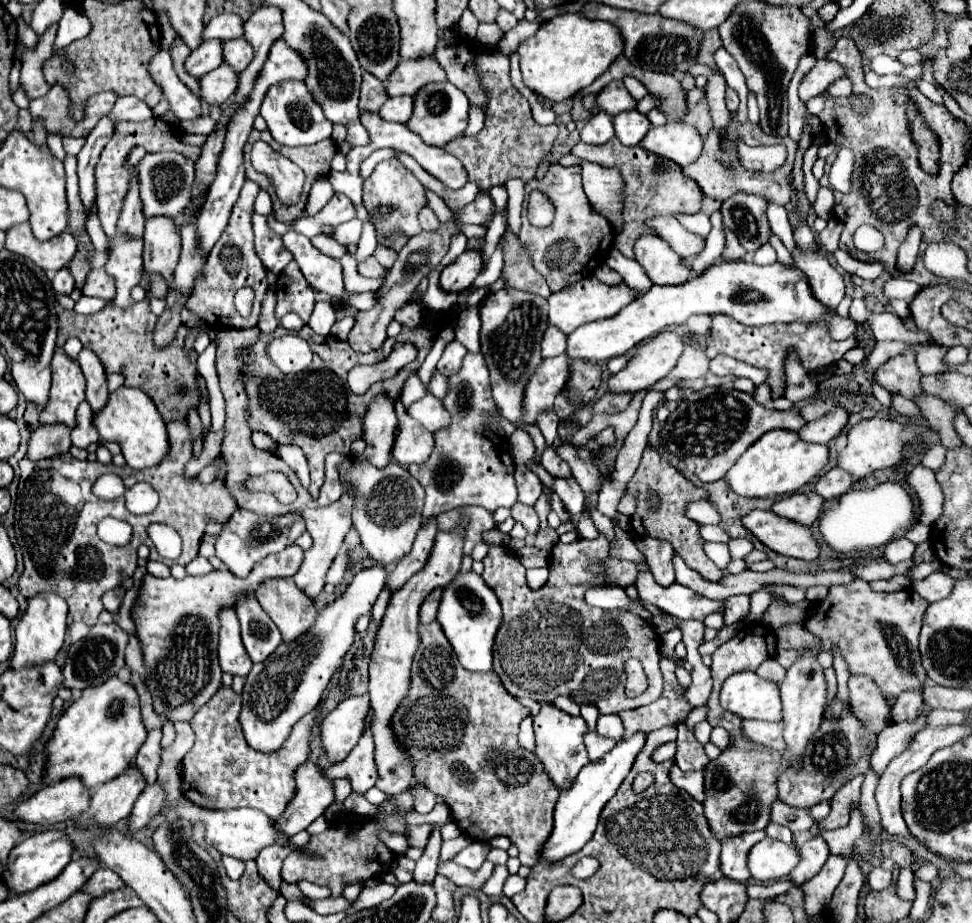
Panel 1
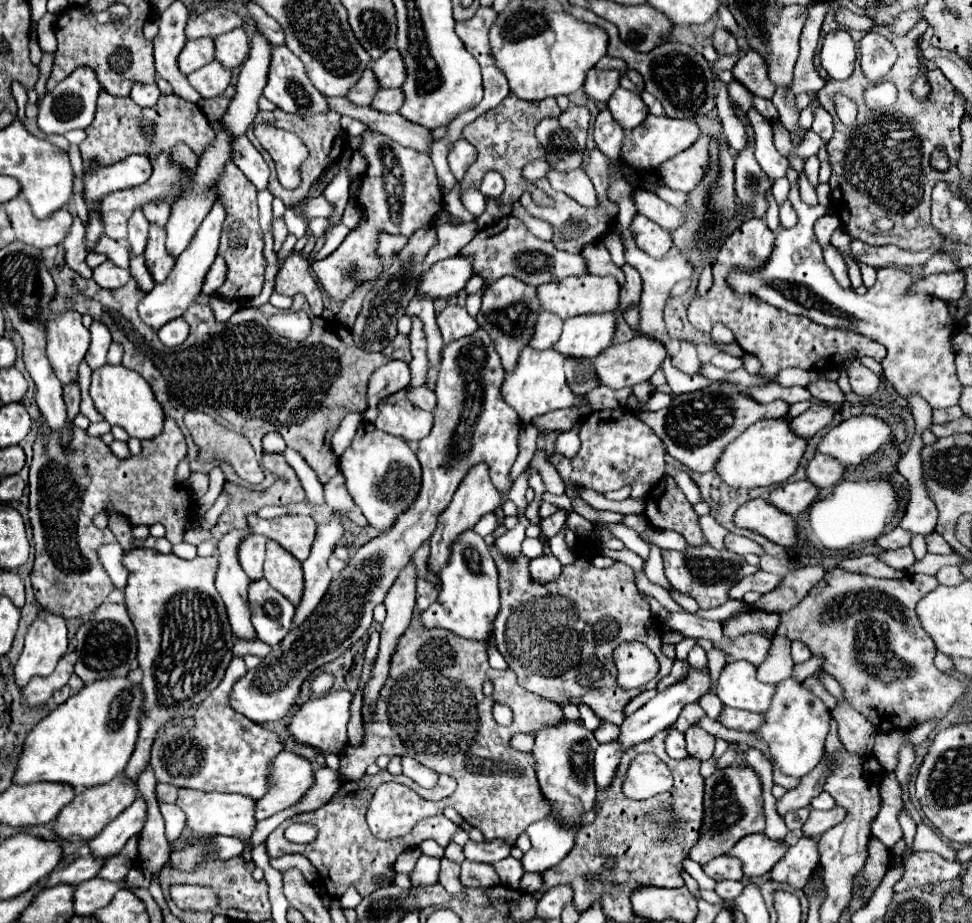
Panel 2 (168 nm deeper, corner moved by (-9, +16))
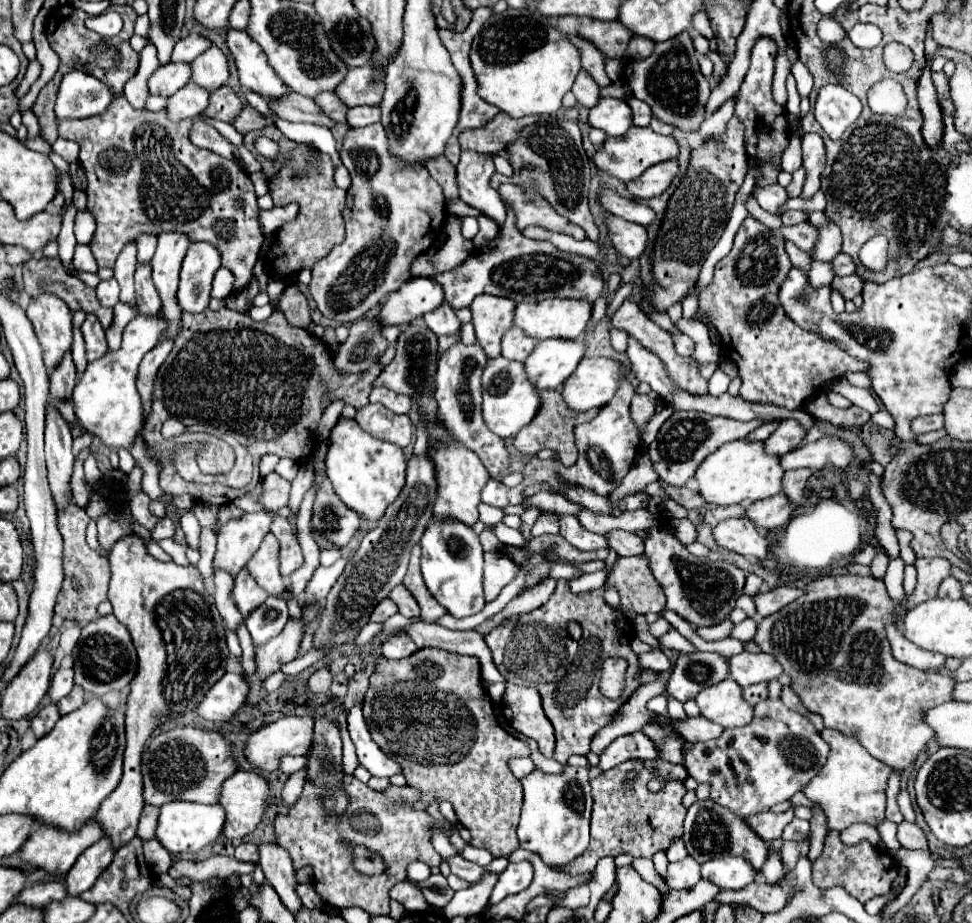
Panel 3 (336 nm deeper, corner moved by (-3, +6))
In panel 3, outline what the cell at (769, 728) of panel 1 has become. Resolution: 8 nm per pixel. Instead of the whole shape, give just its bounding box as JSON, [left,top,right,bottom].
[672,716,724,744]

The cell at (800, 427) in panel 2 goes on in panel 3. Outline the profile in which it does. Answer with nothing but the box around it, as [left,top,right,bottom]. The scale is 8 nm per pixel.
[764,420,806,456]

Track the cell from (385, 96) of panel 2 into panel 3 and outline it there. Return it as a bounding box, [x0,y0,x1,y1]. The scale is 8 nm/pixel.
[346,106,380,128]

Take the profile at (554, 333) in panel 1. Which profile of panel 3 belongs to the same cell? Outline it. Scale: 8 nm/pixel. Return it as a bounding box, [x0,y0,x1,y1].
[502,326,536,360]

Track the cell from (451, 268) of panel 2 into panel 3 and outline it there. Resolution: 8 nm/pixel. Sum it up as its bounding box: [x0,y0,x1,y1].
[378,278,442,326]

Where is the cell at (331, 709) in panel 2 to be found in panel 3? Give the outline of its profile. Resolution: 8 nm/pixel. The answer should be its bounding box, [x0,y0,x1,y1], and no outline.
[244,716,312,772]

